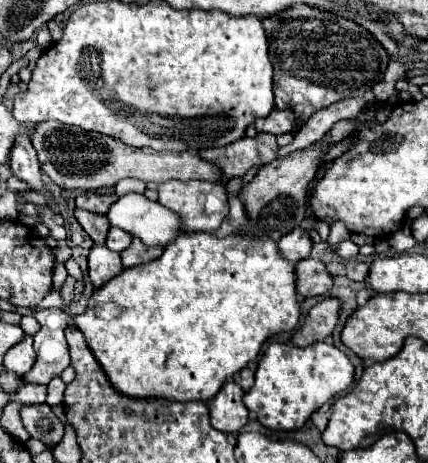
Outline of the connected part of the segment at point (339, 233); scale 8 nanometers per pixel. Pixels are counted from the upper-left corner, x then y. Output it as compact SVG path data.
M335 222L335 224L331 224L331 234L329 234L327 244L337 244L337 242L347 240L347 238L351 238L351 232L345 228L343 222Z

